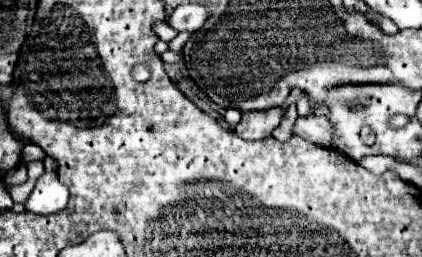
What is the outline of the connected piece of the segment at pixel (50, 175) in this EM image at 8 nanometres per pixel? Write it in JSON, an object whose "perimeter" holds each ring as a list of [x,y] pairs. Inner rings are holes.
{"perimeter":[[[44,172],[26,202],[26,210],[34,214],[46,214],[46,212],[60,212],[68,204],[68,188],[60,184],[56,172]]]}

